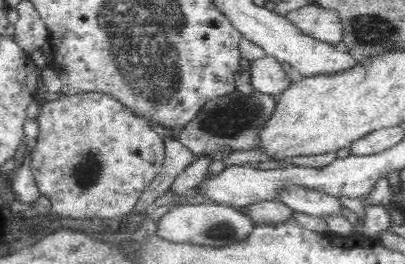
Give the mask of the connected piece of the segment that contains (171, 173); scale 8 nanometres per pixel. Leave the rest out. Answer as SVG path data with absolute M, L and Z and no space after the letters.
M167 137L165 160L161 172L155 175L155 178L143 191L135 211L143 211L144 207L153 203L159 196L163 196L177 176L183 174L183 172L185 172L191 164L195 164L199 158L201 158L200 154L193 152L179 140L177 141Z

